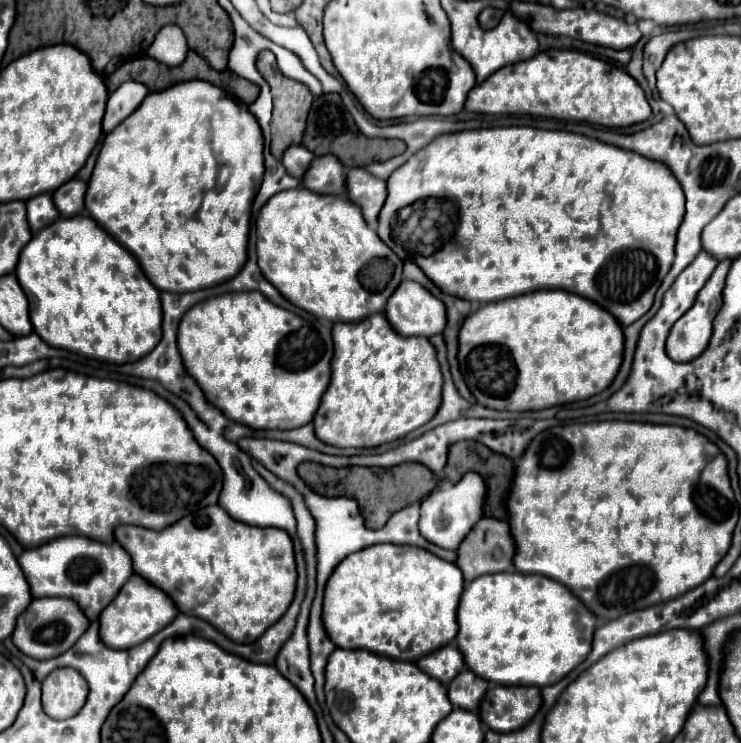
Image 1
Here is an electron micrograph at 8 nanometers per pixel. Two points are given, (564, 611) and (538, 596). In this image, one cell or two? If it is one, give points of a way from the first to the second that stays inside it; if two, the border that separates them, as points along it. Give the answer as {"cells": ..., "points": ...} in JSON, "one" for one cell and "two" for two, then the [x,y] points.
{"cells":"one","points":[[555,604]]}

